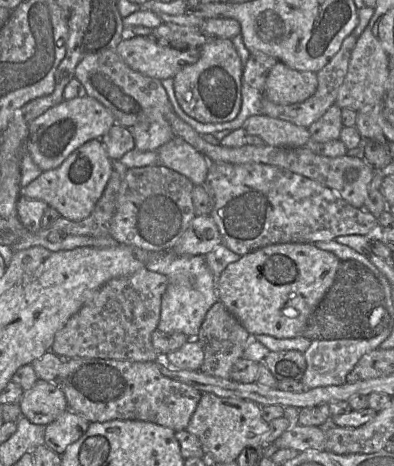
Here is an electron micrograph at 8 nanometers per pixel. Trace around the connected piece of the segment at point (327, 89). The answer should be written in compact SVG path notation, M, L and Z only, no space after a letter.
M353 34L348 35L343 40L339 51L330 59L330 61L322 69L320 69L316 73L318 85L315 93L312 96L300 103L279 105L268 100L263 95L263 100L261 103L261 114L272 118L288 121L297 126L308 128L312 123L322 117L323 114L333 104L335 104L339 88L344 82L345 76L347 74L351 53L355 47L356 41L357 38Z

